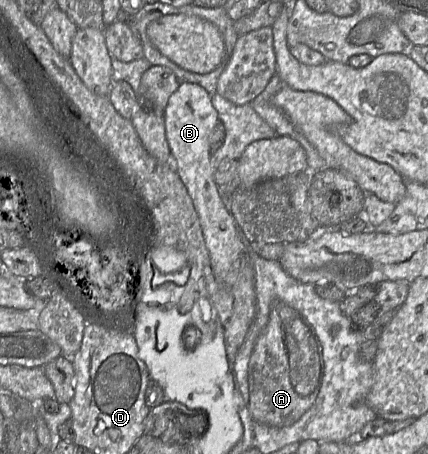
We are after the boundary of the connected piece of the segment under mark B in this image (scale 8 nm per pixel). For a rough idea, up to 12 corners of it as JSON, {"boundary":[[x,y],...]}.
{"boundary":[[181,83],[163,119],[171,164],[193,201],[211,269],[225,280],[250,245],[214,180],[211,94]]}

